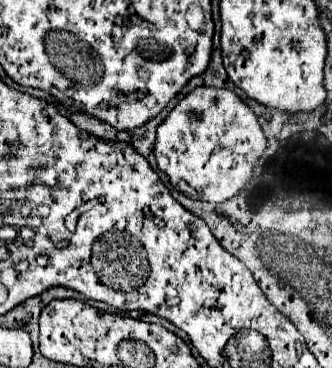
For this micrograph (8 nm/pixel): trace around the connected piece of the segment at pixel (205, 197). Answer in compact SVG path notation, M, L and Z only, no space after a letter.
M195 88L191 94L187 94L163 120L163 124L156 130L154 154L157 166L167 172L169 182L185 192L187 196L203 202L223 203L245 186L245 182L251 178L251 170L261 158L261 154L267 148L267 140L255 120L255 114L249 110L241 98L237 98L231 90L217 90L217 88Z

